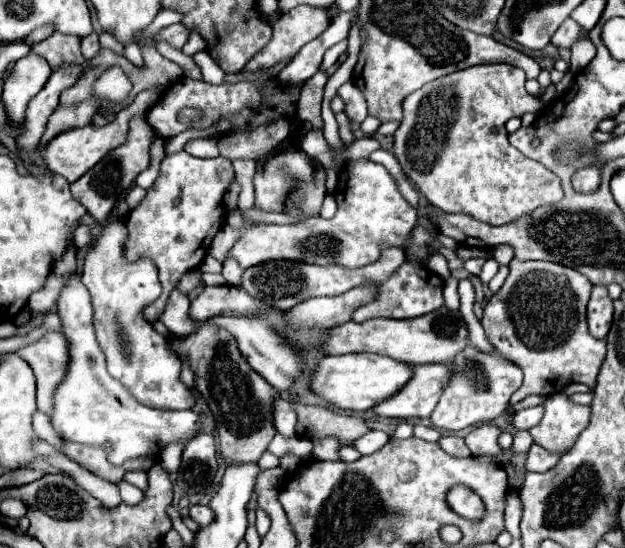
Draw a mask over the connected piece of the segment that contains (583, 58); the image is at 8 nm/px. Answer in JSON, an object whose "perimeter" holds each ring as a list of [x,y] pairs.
{"perimeter":[[[585,36],[575,43],[571,49],[570,71],[579,72],[581,68],[585,68],[596,55],[594,44]]]}

